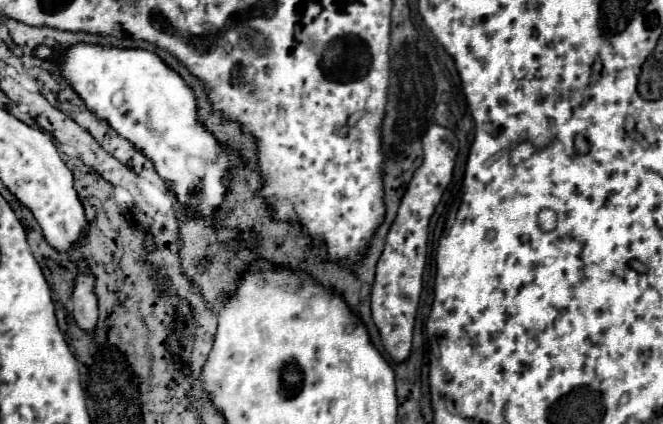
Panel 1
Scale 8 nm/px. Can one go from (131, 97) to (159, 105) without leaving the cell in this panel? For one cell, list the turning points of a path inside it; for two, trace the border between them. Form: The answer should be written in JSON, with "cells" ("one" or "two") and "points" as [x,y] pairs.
{"cells":"one","points":[[145,100]]}

